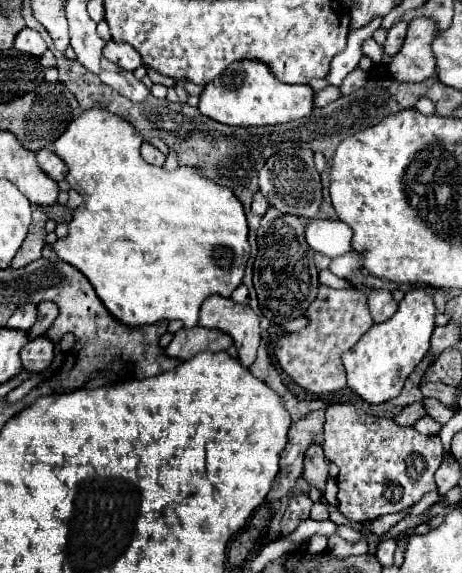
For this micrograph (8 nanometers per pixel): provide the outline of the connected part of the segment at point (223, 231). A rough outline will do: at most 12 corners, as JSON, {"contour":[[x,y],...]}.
{"contour":[[89,108],[51,150],[85,200],[53,242],[123,324],[193,328],[249,258],[197,166]]}

